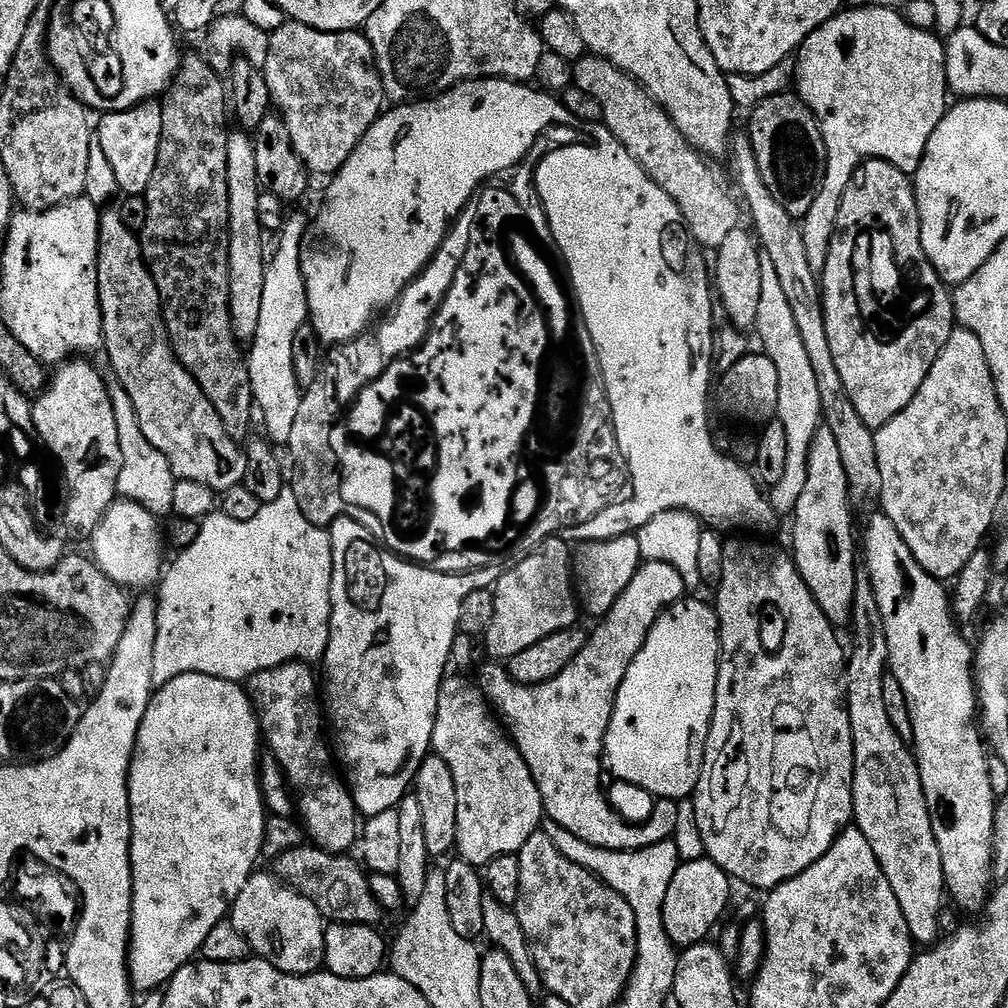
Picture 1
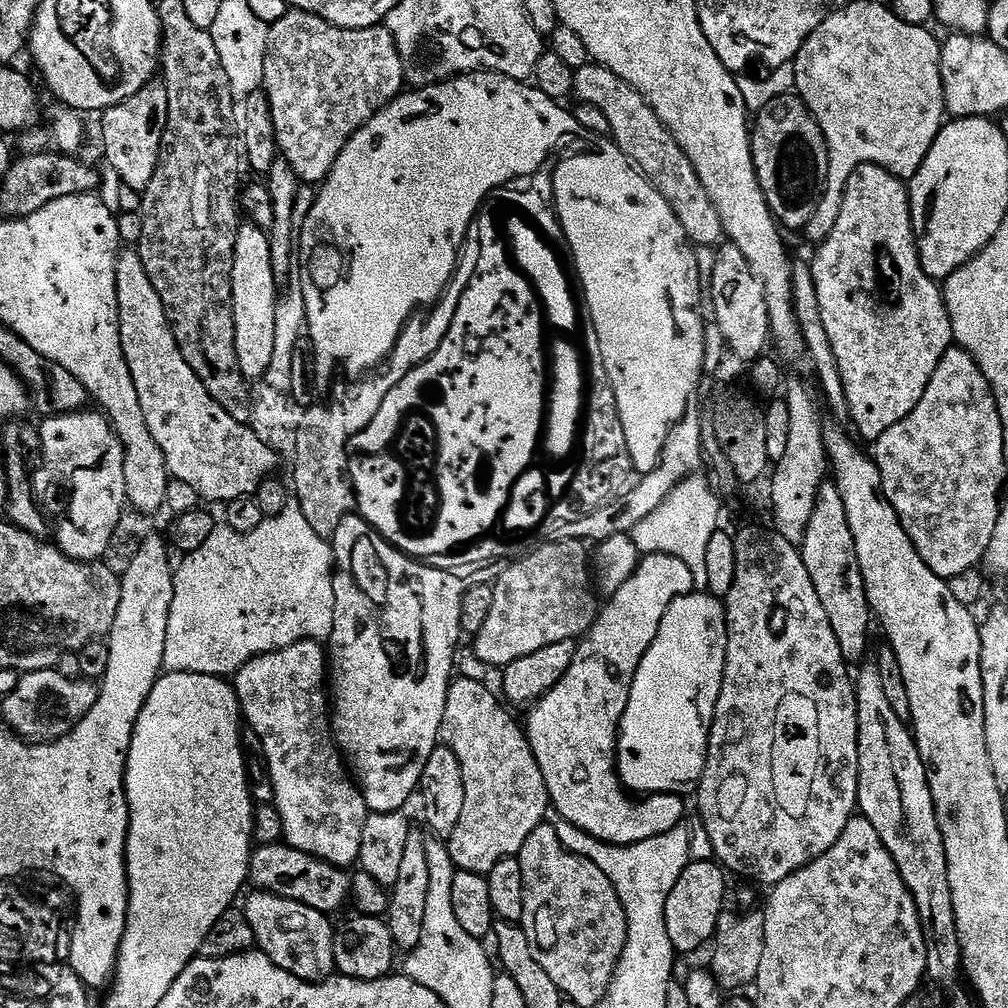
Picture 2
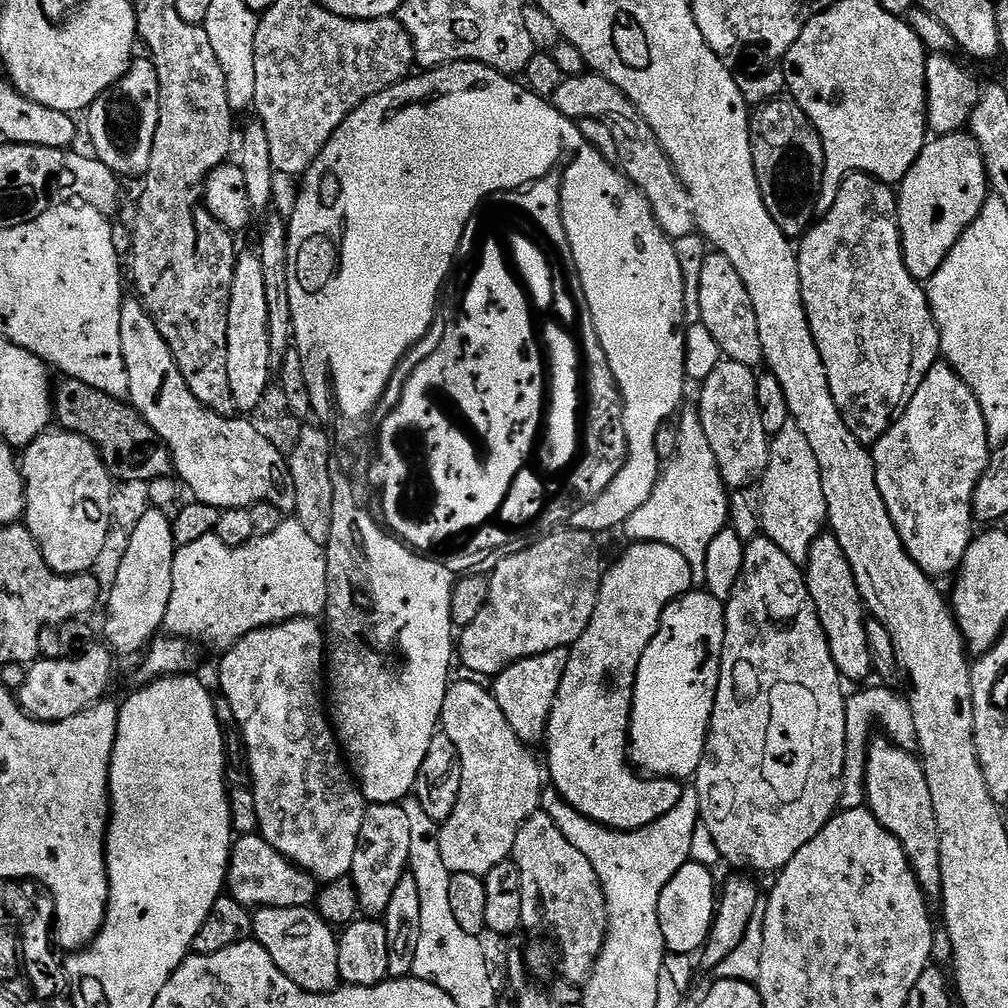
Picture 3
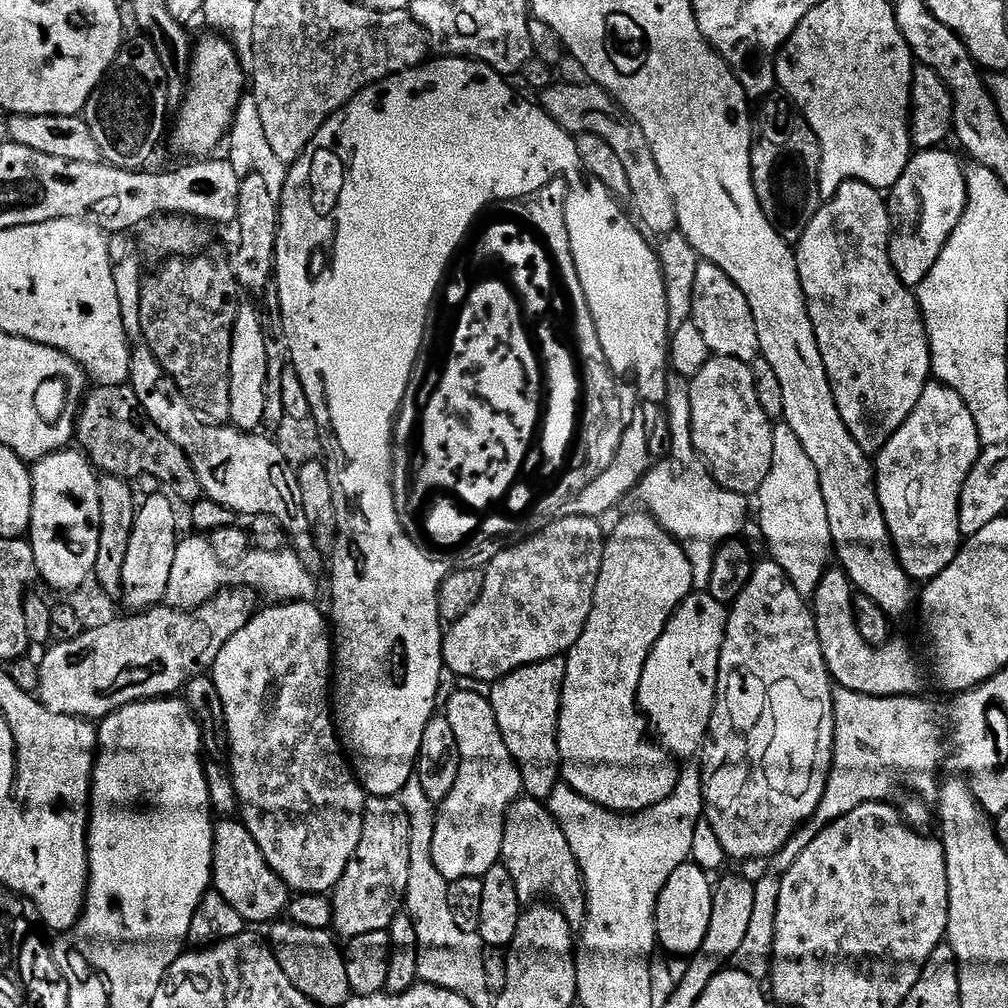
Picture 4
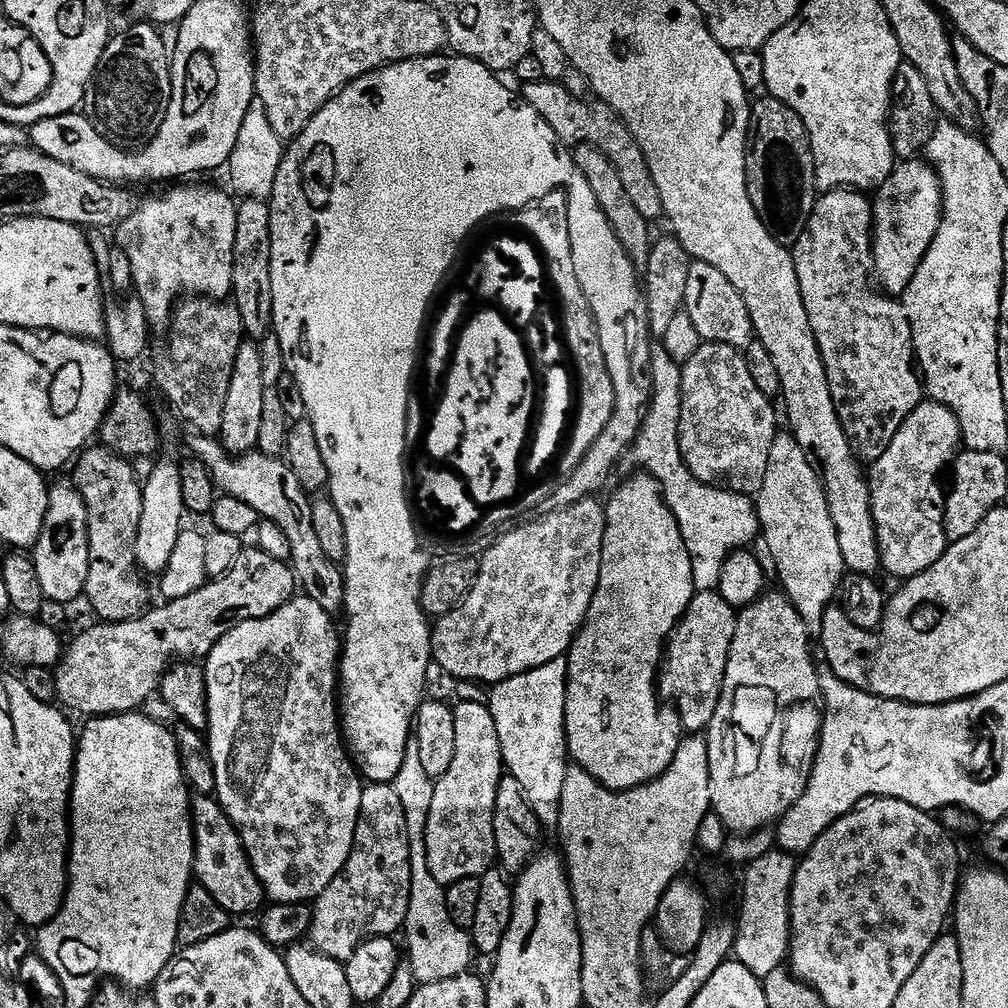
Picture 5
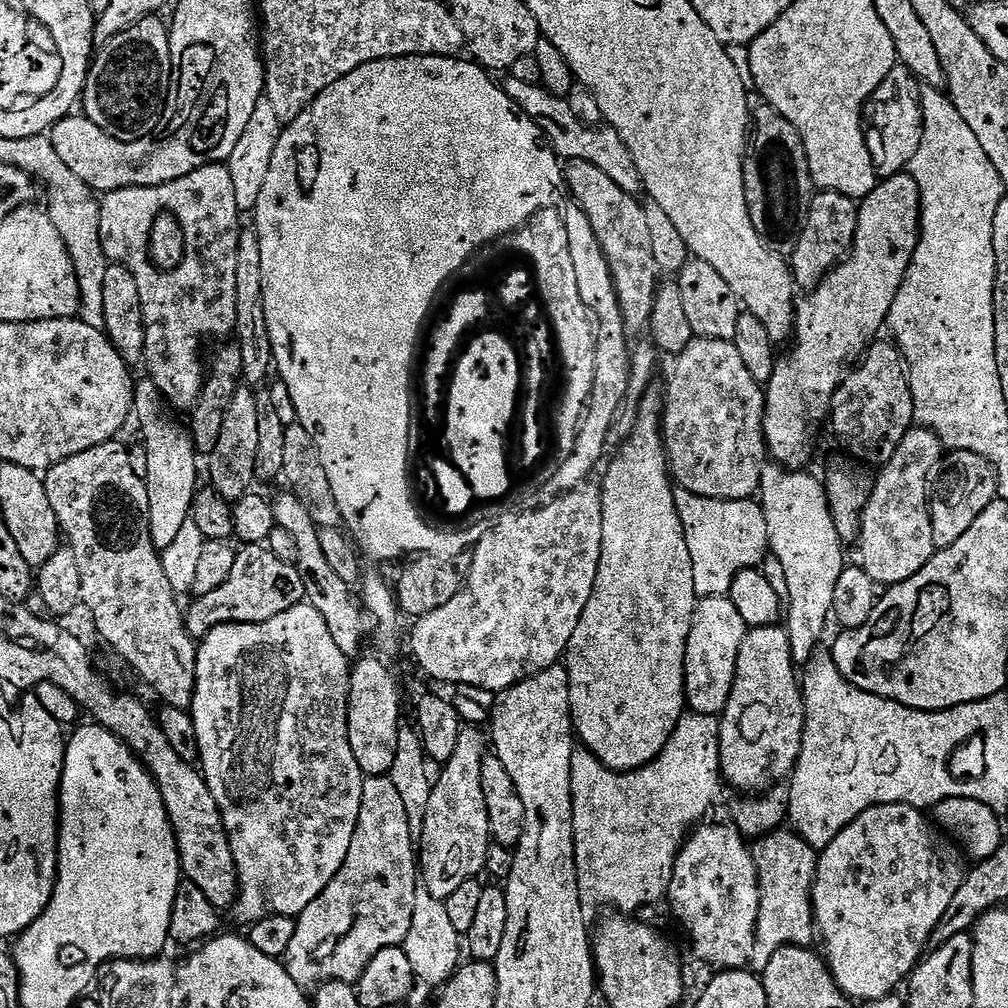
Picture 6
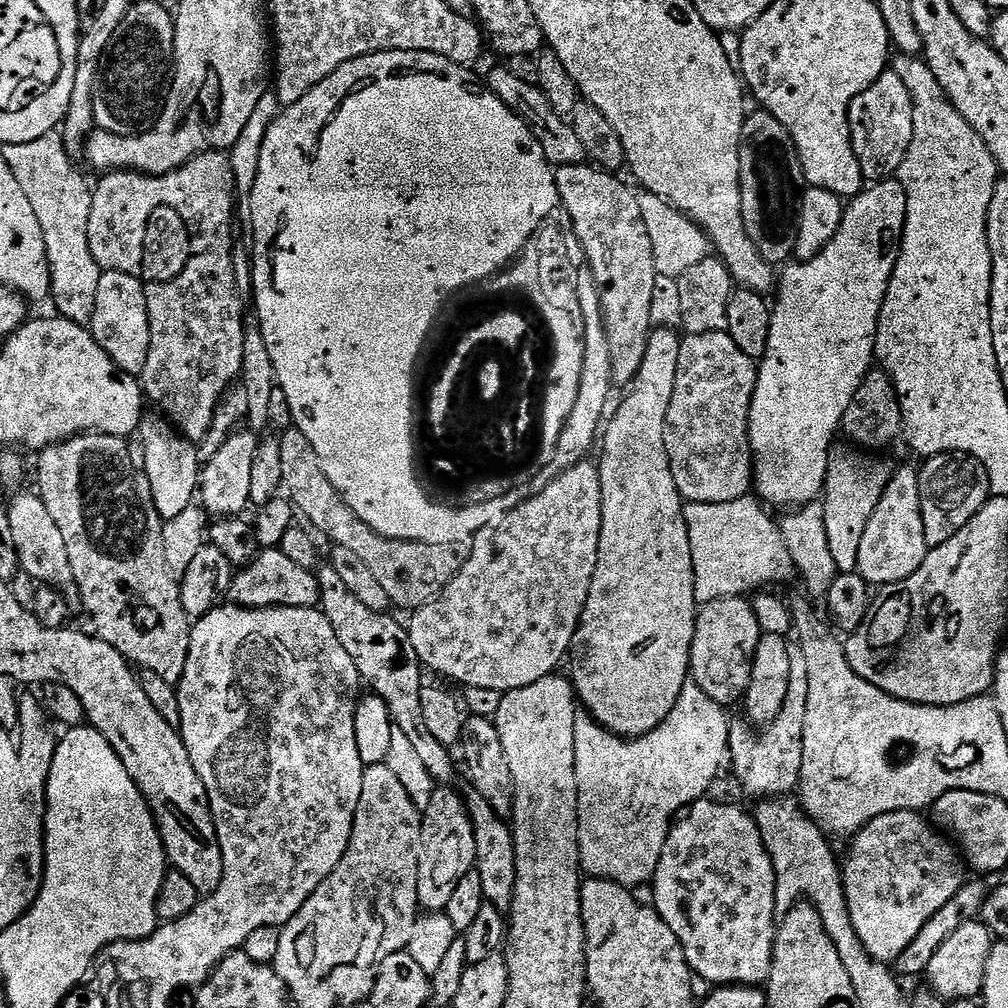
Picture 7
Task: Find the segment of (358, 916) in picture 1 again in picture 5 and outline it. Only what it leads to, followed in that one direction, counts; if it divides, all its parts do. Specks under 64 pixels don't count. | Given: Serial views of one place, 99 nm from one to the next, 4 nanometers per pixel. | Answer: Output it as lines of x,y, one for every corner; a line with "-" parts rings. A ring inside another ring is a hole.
197,795
192,802
192,823
196,830
195,879
210,890
210,894
214,894
214,902
218,902
229,917
248,916
256,911
259,913
266,904
264,887
252,869
238,830
224,813
219,800
211,795

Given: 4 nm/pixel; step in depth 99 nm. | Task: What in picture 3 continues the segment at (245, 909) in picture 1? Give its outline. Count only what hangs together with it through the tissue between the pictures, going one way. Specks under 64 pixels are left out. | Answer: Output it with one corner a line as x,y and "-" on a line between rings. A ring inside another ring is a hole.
258,908
252,912
252,934
263,946
266,954
274,958
274,966
290,978
302,990
307,992
333,992
341,983
338,970
338,936
331,924
320,916
320,913
307,908

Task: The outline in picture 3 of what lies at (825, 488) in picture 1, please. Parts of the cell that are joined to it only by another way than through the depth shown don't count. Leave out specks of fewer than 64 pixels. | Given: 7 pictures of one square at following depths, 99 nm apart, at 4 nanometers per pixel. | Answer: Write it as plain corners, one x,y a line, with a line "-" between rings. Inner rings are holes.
822,534
814,542
806,561
806,579
808,593
818,610
822,630
828,639
834,666
838,666
845,681
866,679
872,672
872,659
864,629
866,609
860,599
854,574
850,570
850,562
846,562
846,554
842,554
842,546
838,546
836,536

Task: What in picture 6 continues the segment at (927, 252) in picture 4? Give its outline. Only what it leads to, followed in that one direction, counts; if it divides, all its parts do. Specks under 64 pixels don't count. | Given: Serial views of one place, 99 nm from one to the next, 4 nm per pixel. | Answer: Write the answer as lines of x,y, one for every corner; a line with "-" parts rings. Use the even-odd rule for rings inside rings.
907,171
900,172
896,176
881,179
877,183
875,190
866,199
859,201
858,207
860,210
858,214
858,230
852,243
850,255
841,260
815,288
799,297
796,305
796,326
792,329
792,338
790,341
790,347
792,349
785,356
783,353
777,359
776,365
774,366
774,374
766,386
764,394
764,441
768,443
768,451
771,459
782,468
804,470
809,467
808,463
811,462
812,455
816,452
816,435
820,432
820,419
823,416
825,419
826,414
831,413
832,400
836,396
836,391
839,390
840,384
843,382
845,376
848,375
853,365
869,351
870,345
879,337
876,335
879,334
880,328
882,332
882,329
887,325
890,306
894,306
894,298
898,298
898,290
906,278
908,268
914,258
914,252
920,241
920,187
918,186
918,182
914,182
914,178

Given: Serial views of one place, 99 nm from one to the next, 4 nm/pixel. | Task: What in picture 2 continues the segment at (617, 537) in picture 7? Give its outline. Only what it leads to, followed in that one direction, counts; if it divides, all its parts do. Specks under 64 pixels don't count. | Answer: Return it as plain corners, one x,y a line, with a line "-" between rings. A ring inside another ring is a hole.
662,554
644,556
630,578
626,578
626,582
622,582
620,589
607,601
608,605
597,611
596,621
577,643
574,662
564,677
535,701
533,712
528,716
526,731
530,750
538,762
538,770
542,770
551,807
557,815
566,818
566,822
607,844
646,842
646,838
658,838
658,834
666,834
685,823
683,795
657,792
631,800
633,797
620,783
616,770
616,741
636,671
658,634
658,626
670,602
688,595
696,587
694,574
690,574
686,562

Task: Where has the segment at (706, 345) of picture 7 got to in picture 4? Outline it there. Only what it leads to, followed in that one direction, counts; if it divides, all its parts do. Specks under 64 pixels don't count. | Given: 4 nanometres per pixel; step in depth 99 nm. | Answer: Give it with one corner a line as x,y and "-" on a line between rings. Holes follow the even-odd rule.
712,356
690,380
690,422
696,453
726,490
745,498
759,493
774,458
774,427
758,403
752,365

